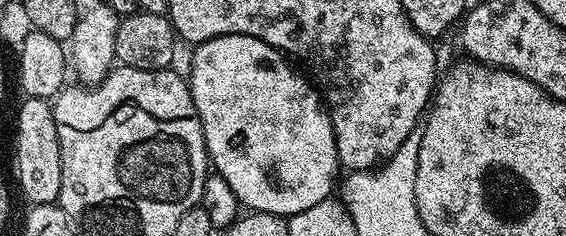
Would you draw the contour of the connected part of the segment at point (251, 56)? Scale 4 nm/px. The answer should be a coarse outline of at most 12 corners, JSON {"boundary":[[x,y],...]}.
{"boundary":[[249,34],[193,50],[211,169],[291,216],[342,167],[317,87]]}

